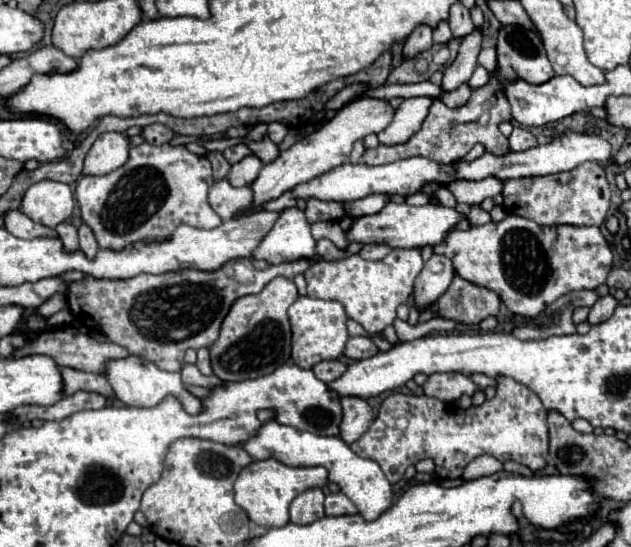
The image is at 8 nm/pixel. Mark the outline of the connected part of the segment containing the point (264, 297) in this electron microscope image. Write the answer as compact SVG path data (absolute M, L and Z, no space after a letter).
M275 277L271 283L265 285L265 289L261 293L245 295L245 297L241 297L241 301L235 301L233 309L227 313L227 317L221 325L219 339L209 349L211 351L213 373L221 381L245 381L245 379L255 379L255 377L261 377L261 375L269 375L277 367L281 367L283 363L289 363L291 361L291 327L289 327L287 309L289 309L291 303L297 301L297 297L299 297L299 291L297 291L297 287L291 279Z

